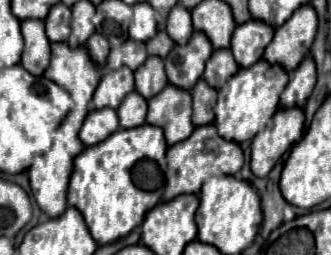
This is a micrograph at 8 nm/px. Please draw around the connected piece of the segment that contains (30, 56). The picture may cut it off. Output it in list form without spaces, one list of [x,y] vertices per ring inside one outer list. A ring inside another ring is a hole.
[[[23,20],[21,32],[25,38],[21,66],[27,72],[33,72],[33,76],[41,76],[49,66],[49,58],[51,58],[51,48],[49,48],[51,42],[45,36],[45,24],[43,20]]]

